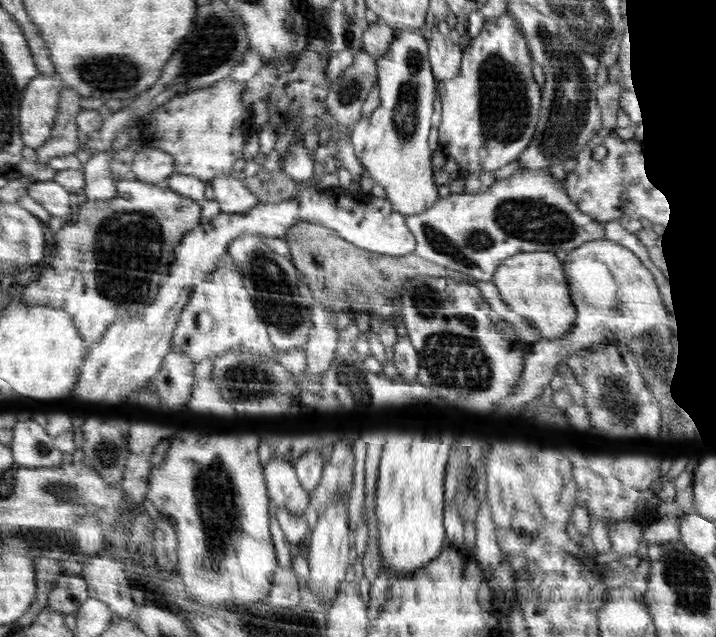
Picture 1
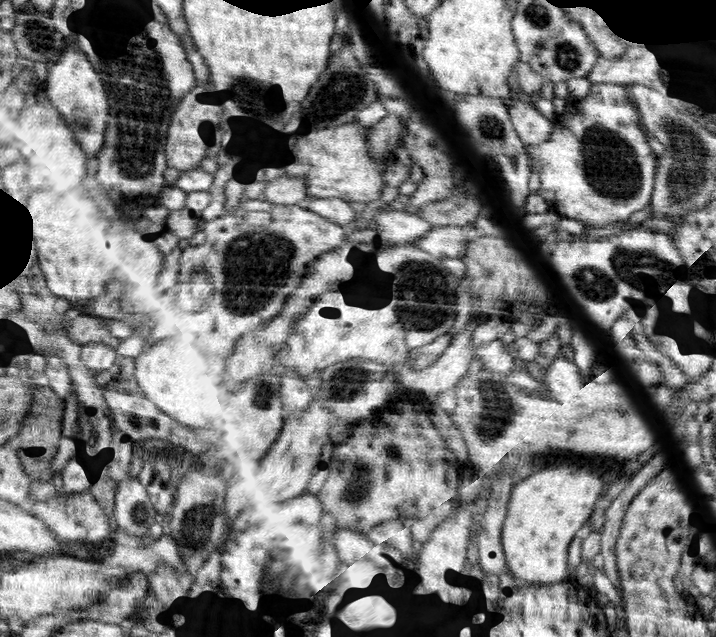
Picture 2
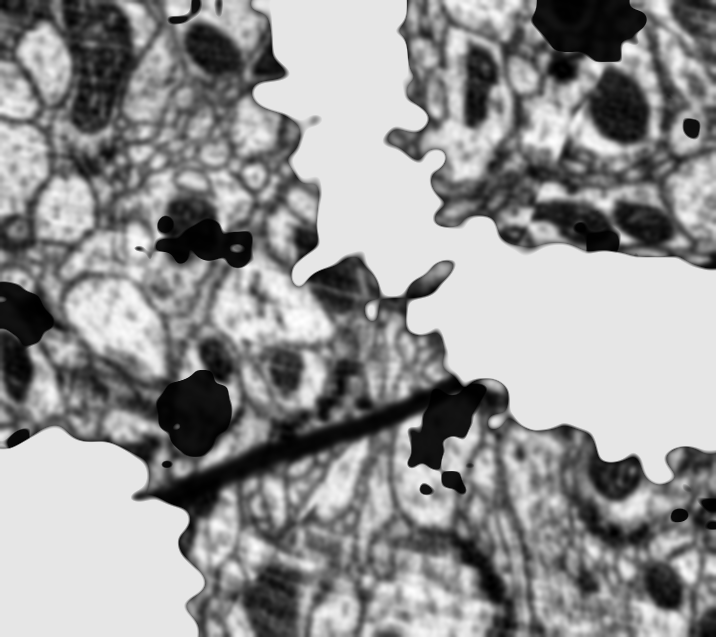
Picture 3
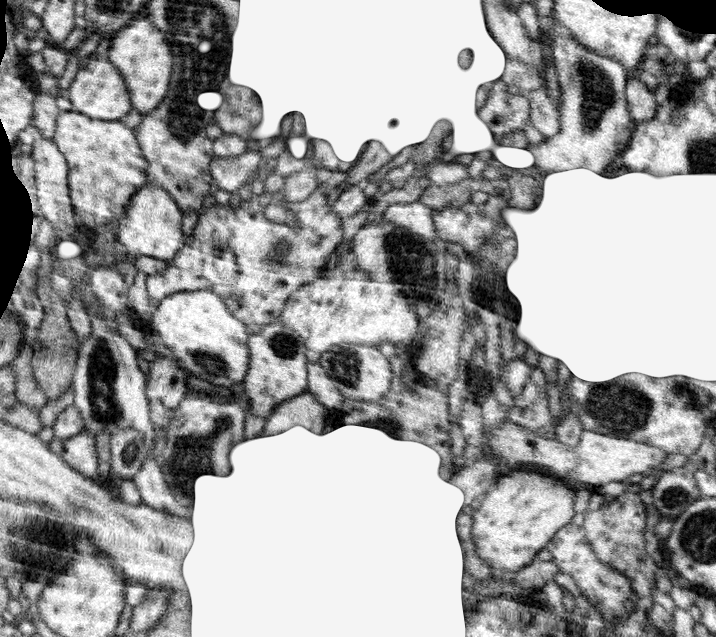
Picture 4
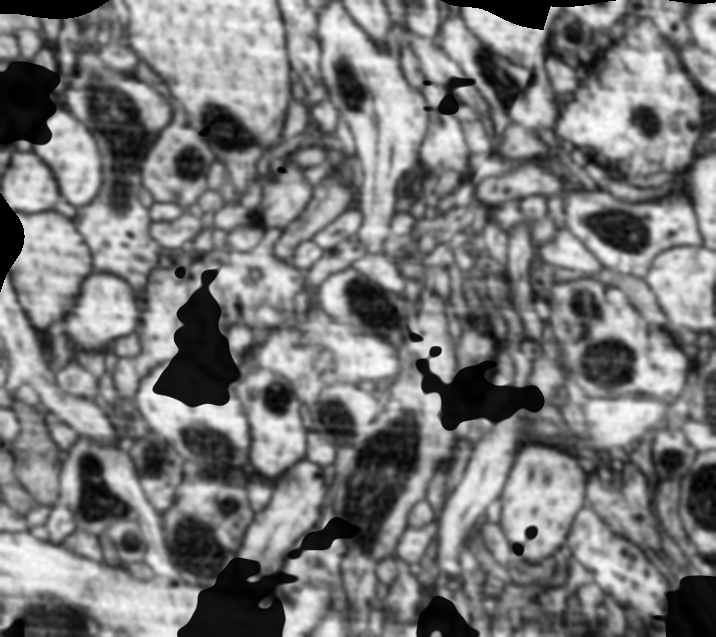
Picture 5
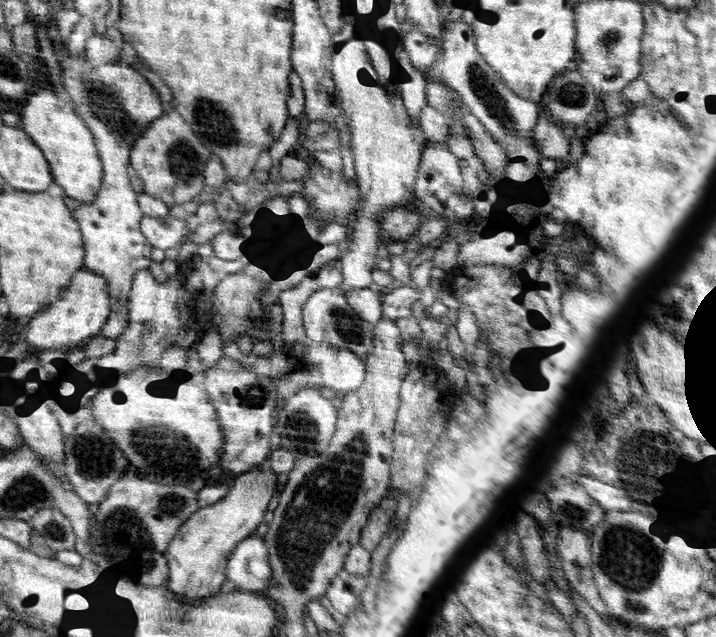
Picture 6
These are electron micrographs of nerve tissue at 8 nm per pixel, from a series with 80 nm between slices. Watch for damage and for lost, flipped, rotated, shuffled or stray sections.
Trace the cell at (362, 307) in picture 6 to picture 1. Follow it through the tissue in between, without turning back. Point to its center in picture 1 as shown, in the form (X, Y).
(233, 197)

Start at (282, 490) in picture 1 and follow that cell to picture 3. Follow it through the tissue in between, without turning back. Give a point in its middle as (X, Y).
(273, 487)

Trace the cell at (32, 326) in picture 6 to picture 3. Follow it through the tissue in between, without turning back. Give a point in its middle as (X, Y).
(64, 213)

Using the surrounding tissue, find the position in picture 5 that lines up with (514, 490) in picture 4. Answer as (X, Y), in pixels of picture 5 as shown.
(528, 479)

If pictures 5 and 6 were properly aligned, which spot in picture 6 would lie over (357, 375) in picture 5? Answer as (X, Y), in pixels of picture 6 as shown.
(328, 386)

